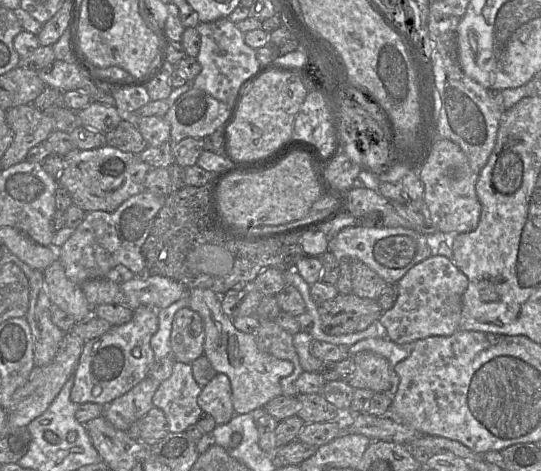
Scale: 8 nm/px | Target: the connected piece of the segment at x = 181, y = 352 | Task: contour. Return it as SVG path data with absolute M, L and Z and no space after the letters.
M190 307L176 312L172 322L170 344L175 363L181 361L191 364L204 355L204 321L201 315Z

